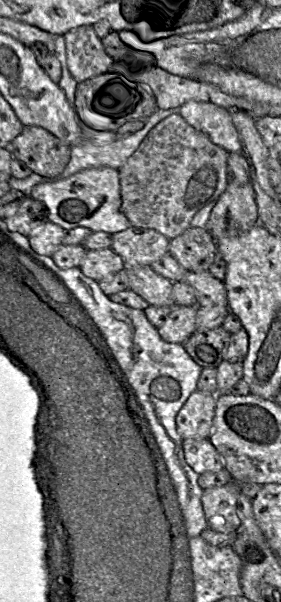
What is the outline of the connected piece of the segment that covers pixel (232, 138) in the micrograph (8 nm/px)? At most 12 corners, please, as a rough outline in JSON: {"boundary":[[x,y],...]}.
{"boundary":[[188,101],[180,115],[228,153],[242,152],[231,110]]}

